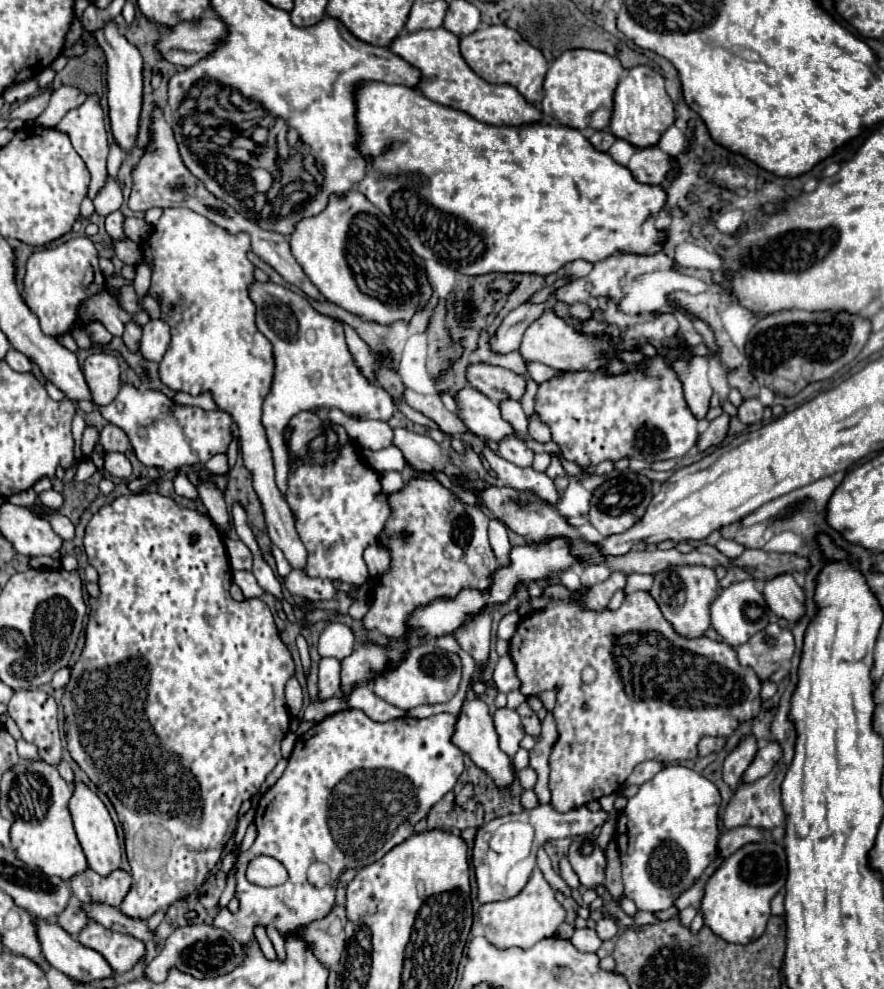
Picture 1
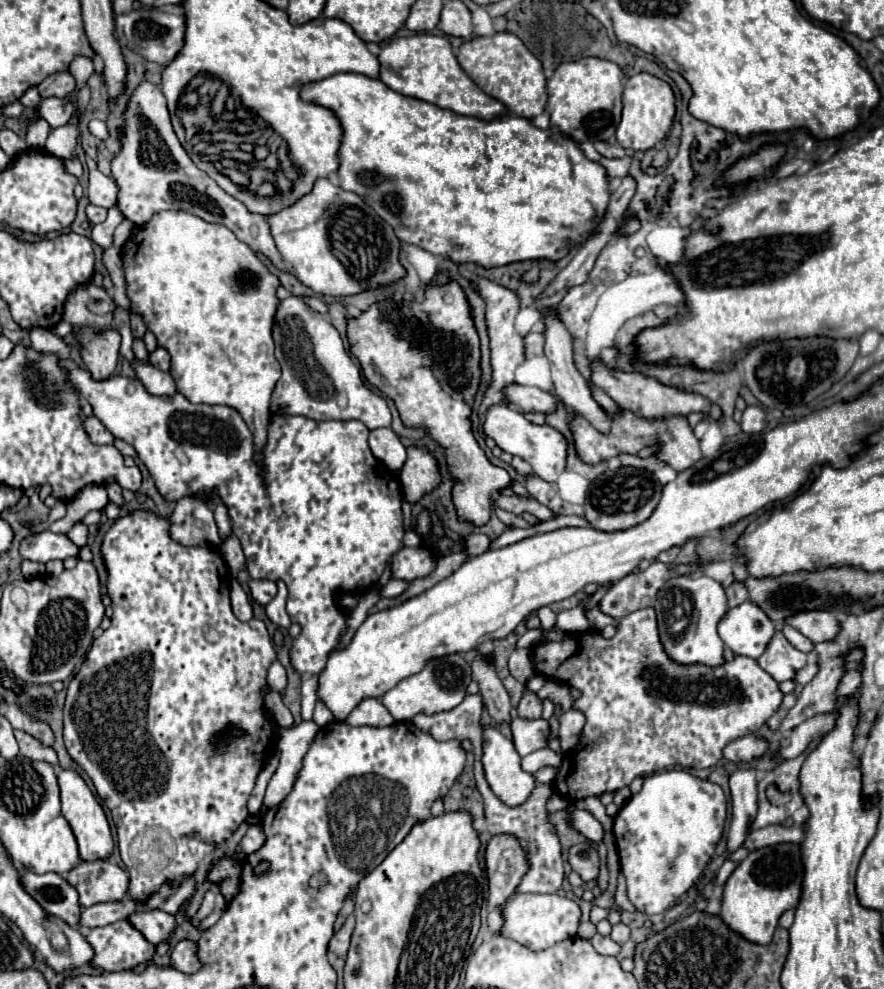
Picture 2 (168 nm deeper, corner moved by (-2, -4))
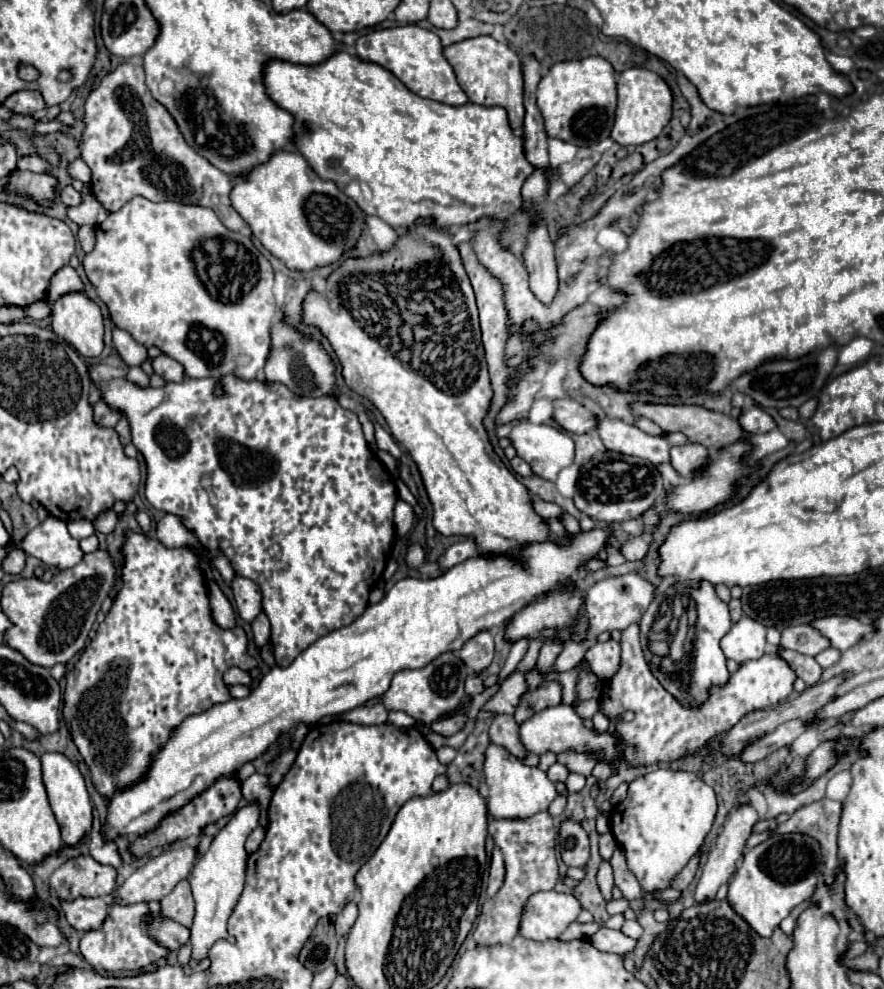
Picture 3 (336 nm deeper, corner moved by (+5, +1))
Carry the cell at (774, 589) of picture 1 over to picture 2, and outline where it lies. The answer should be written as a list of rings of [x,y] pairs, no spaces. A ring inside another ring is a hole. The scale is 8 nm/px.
[[[802,610],[802,612],[796,612],[794,616],[786,618],[786,624],[796,628],[798,632],[802,632],[812,642],[832,640],[840,630],[838,620],[826,610]]]

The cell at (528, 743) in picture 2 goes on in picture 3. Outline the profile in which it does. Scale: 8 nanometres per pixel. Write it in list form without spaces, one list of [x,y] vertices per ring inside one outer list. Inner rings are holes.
[[[559,705],[559,707],[543,709],[539,715],[533,715],[527,723],[523,723],[519,727],[519,733],[521,733],[521,741],[525,749],[535,755],[543,755],[545,751],[553,751],[553,753],[575,751],[575,753],[589,753],[595,761],[607,761],[611,765],[615,761],[623,761],[625,751],[629,747],[619,735],[613,735],[609,731],[587,729],[583,725],[583,719],[575,713],[573,705]]]

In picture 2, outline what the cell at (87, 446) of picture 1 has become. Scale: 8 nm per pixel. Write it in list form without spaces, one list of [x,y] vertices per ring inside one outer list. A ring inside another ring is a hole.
[[[96,416],[86,418],[84,430],[86,430],[92,444],[112,444],[114,442],[114,436],[106,430],[106,426]]]

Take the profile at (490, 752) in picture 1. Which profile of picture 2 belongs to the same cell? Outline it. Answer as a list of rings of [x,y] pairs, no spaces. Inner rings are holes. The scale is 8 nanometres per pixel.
[[[484,726],[484,730],[482,730],[482,766],[484,766],[486,782],[490,784],[490,790],[504,804],[510,804],[510,806],[522,804],[526,800],[526,796],[530,796],[530,788],[534,788],[534,784],[536,784],[534,776],[520,768],[520,756],[514,750],[512,740],[506,738],[494,726]]]

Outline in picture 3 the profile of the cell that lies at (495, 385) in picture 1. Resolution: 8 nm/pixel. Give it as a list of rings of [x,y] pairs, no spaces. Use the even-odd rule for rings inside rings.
[[[563,397],[555,401],[555,421],[569,433],[583,435],[589,431],[595,431],[599,425],[599,417],[595,411],[591,411],[587,405]]]

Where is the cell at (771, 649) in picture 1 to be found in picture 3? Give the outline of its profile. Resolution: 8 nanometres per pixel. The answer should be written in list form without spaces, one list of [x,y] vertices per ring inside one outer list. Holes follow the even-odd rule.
[[[783,649],[783,657],[787,659],[787,663],[791,663],[791,667],[795,667],[797,675],[807,683],[807,687],[819,683],[823,667],[813,657],[799,655],[797,651],[787,651],[787,649]]]

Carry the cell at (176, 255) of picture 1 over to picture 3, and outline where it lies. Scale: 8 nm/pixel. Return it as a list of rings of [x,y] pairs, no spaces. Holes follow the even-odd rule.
[[[133,197],[95,227],[95,247],[83,257],[83,267],[99,299],[107,305],[115,327],[131,333],[137,343],[145,347],[155,345],[177,359],[185,367],[187,377],[237,375],[251,381],[257,379],[265,367],[271,345],[271,323],[275,317],[273,267],[255,249],[249,237],[229,231],[209,207],[175,201],[153,203],[145,197]],[[205,239],[219,239],[227,247],[227,271],[225,275],[213,277],[215,281],[207,273],[195,273],[195,265],[189,257],[191,249]]]

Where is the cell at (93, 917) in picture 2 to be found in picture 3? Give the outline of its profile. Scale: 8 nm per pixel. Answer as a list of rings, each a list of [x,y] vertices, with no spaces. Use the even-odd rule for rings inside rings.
[[[177,845],[171,847],[167,851],[163,851],[157,857],[151,857],[145,865],[141,865],[139,869],[135,869],[135,873],[125,879],[119,887],[117,887],[117,895],[115,895],[115,903],[147,903],[147,901],[161,901],[165,895],[169,895],[175,885],[183,879],[189,877],[193,865],[197,861],[197,851],[191,845]]]

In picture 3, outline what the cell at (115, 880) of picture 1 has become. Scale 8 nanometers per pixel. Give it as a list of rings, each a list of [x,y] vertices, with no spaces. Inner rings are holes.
[[[83,855],[83,859],[61,863],[61,867],[57,867],[49,877],[49,887],[61,901],[103,897],[115,889],[115,877],[115,867],[101,865],[91,855]]]

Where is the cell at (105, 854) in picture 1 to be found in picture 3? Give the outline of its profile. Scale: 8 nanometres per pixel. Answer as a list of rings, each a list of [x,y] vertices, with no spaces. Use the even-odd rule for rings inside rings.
[[[43,753],[41,769],[43,769],[43,785],[47,789],[51,809],[61,827],[61,839],[63,843],[75,843],[75,839],[81,839],[83,831],[91,831],[91,825],[93,825],[93,805],[91,805],[83,775],[77,769],[77,765],[71,763],[61,753]]]

